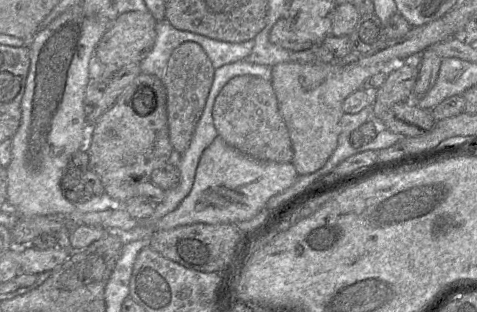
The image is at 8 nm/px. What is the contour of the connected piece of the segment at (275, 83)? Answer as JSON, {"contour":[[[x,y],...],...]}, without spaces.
{"contour":[[[338,61],[329,64],[282,62],[271,68],[271,84],[281,116],[289,131],[293,149],[292,163],[299,175],[307,175],[319,170],[336,149],[345,98],[362,88],[371,76],[388,72],[392,65],[394,64],[339,66]]]}

